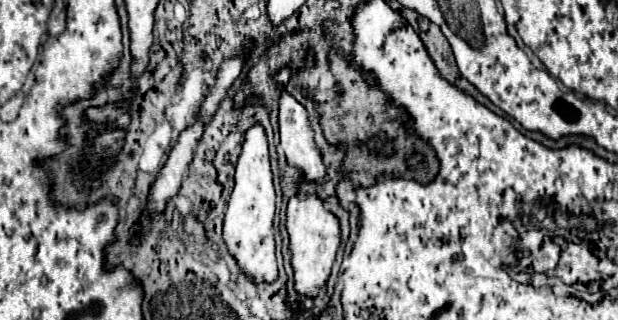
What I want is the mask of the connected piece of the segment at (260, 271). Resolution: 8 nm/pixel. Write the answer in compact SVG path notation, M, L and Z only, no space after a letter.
M256 123L246 131L242 151L238 155L234 189L228 199L228 209L222 223L222 239L228 253L234 257L242 273L254 283L274 283L278 277L276 243L274 243L274 215L276 215L276 191L272 183L268 139L264 127Z

